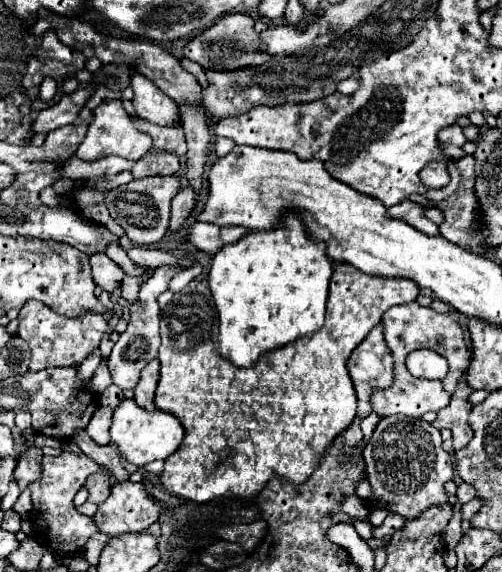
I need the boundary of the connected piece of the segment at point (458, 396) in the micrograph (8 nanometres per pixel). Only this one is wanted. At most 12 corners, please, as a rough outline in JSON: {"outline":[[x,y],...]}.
{"outline":[[460,378],[450,404],[432,422],[452,432],[454,450],[472,438],[472,388]]}

